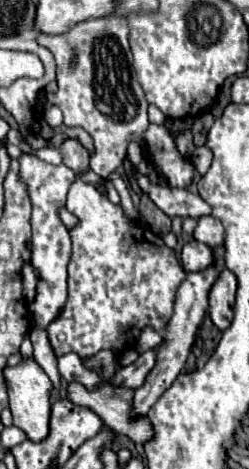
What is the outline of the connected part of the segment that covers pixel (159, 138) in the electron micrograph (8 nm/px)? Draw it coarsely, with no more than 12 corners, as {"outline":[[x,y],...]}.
{"outline":[[151,124],[147,158],[161,166],[165,182],[183,188],[193,164],[177,152],[165,126]]}

